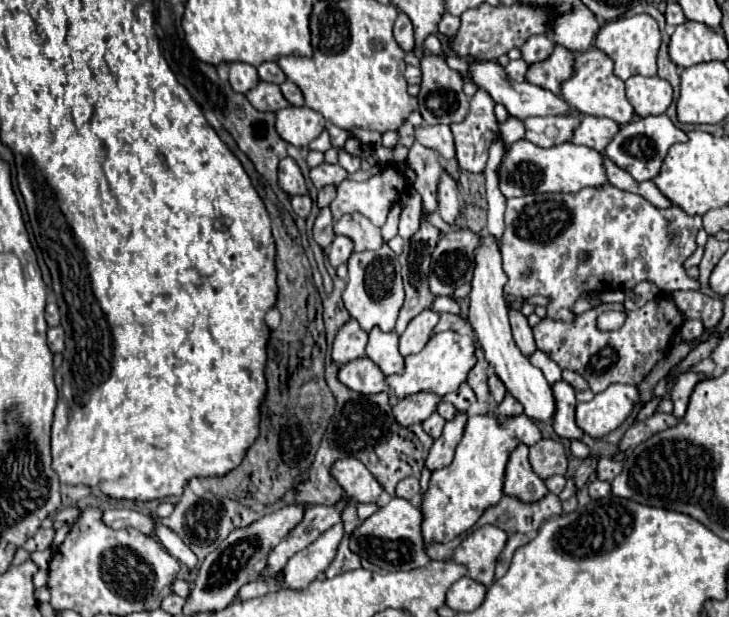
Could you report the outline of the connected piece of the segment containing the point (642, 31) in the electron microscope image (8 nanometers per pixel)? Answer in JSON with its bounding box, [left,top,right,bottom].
[595,13,661,81]

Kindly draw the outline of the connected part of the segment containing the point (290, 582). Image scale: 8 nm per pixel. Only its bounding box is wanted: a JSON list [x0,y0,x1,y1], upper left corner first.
[279,523,343,589]

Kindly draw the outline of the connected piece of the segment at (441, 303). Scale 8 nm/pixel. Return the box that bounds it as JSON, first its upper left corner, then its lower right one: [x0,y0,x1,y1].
[431,297,467,319]

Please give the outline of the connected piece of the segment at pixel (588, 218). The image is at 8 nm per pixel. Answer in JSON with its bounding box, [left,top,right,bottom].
[501,183,701,321]

